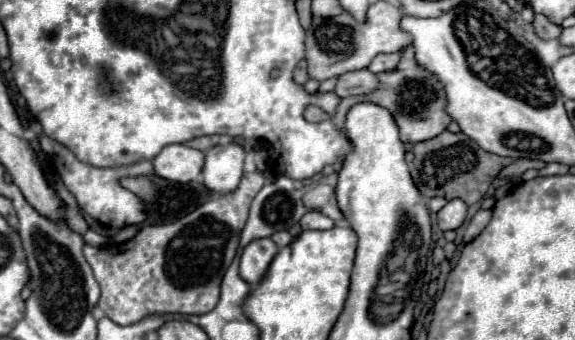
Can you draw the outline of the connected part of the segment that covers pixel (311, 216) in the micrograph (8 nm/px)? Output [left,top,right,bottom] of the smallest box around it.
[299,211,333,229]

